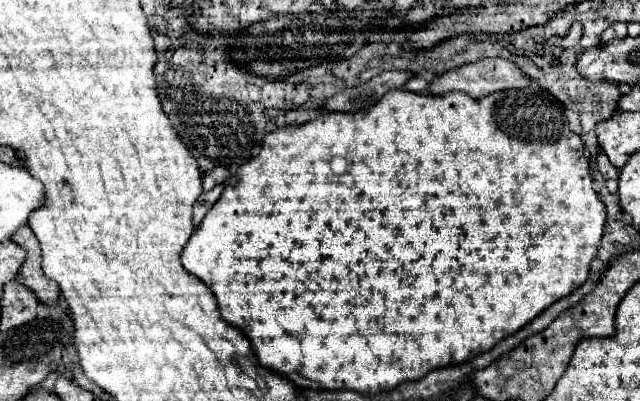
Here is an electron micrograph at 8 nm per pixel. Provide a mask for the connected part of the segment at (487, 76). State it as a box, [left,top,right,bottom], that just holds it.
[426,59,530,99]

